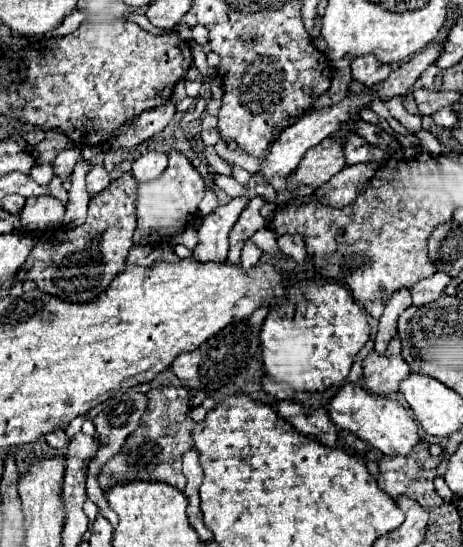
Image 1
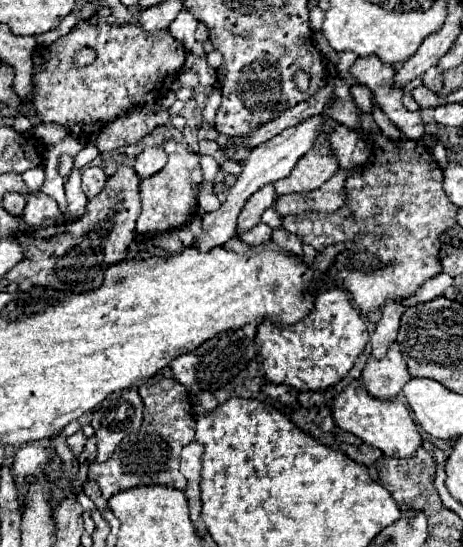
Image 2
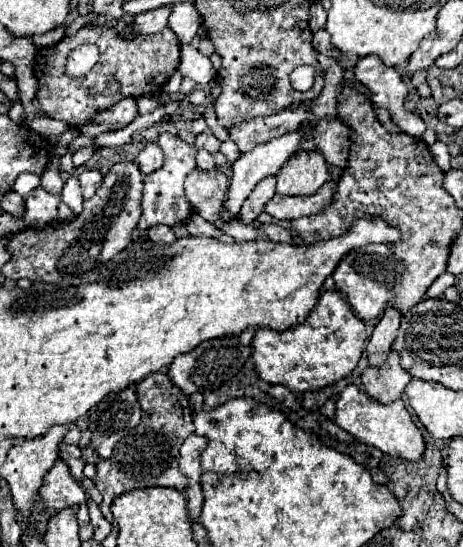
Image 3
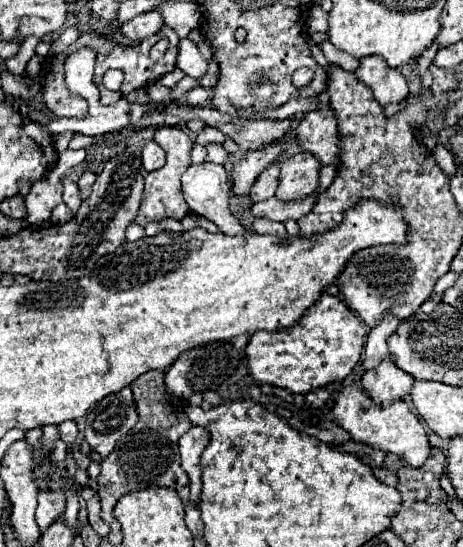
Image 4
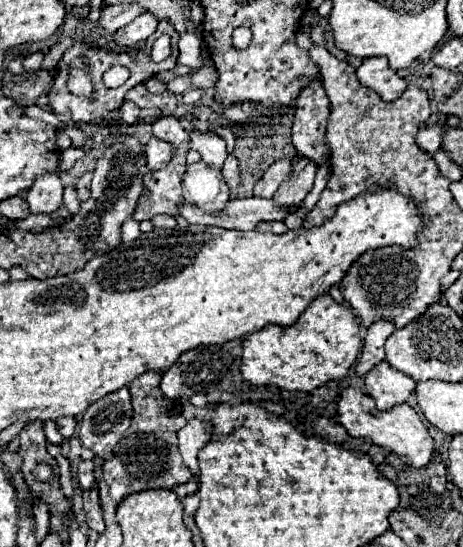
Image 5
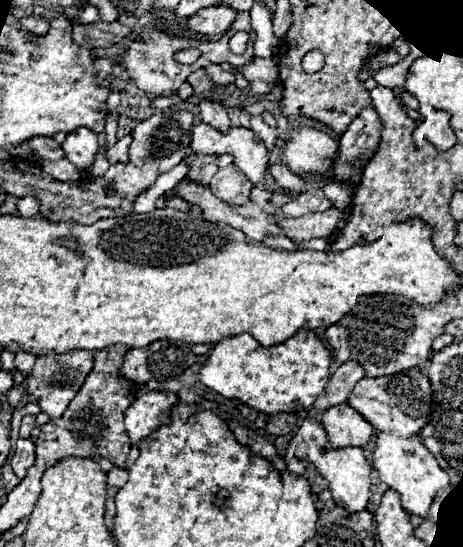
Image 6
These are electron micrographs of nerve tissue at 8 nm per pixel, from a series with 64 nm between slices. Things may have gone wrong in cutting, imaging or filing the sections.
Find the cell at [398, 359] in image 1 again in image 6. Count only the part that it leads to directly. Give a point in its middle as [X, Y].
[344, 428]

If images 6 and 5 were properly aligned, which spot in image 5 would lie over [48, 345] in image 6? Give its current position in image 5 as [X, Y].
[80, 394]

